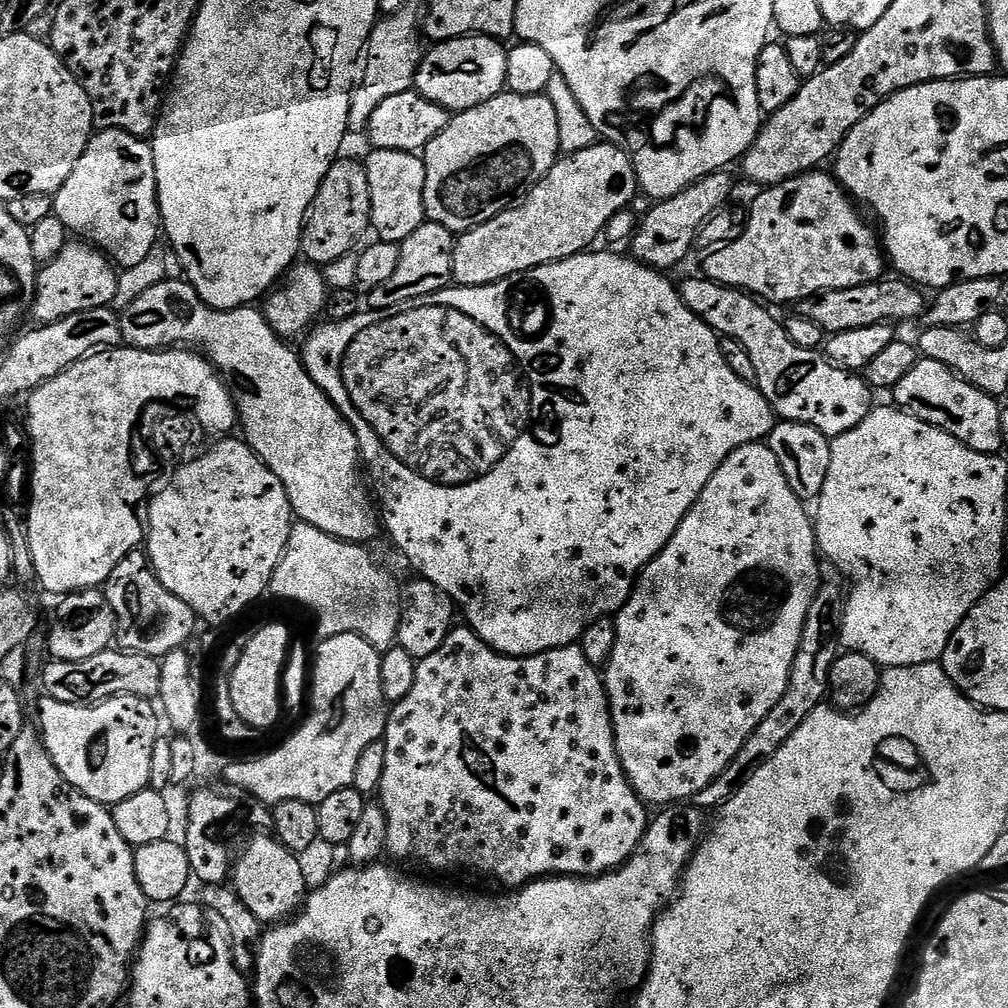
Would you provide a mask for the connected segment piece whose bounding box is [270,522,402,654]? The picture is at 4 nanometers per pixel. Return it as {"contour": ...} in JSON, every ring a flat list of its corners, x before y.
{"contour":[[293,523,286,550,272,575,271,595,281,596,284,600,293,600,296,604,305,604,316,611,320,619,320,636,327,638,338,634,358,634,369,640,383,654,397,647,400,639,400,594,401,585,384,568,376,565,374,557,363,544,351,544,322,534,309,524]]}

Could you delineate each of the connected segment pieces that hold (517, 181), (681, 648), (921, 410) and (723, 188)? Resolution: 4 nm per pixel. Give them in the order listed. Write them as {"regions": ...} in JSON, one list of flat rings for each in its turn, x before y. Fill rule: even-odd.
{"regions":[[[505,90,470,110,457,112,449,119,446,130,422,149,426,166,424,210,427,219,446,226,453,234,466,233,519,201,528,189,548,175,560,155,558,114,554,114,554,106,547,95,523,96]],[[757,442,736,448,728,455,726,462,718,466,714,478,706,482,706,490,694,502,686,518,678,526,674,538,655,558,641,570,634,581,632,597,624,603,615,617,616,641,614,654,602,672,604,688,608,691,608,705,612,711,612,725,616,735,618,758,632,788,640,795,645,805,676,806,691,801,699,792,706,790,710,782,718,778,730,766,730,762,742,750,742,746,752,737,754,730,782,702,786,686,790,682,790,670,802,642,802,630,810,614,816,592,820,589,820,560,816,546,816,529,813,517,806,509,805,501,799,500,778,466,778,458,768,449,767,443]],[[917,359,914,370,910,370,910,374,906,374,906,378,902,378,902,382,898,382,898,386,890,389,890,396,892,396,891,403,895,407,909,412,914,418,918,418,954,438,958,438,958,442,970,446,970,450,978,450,982,454,996,454,1005,447,1002,442,1001,401,997,397,978,390,978,386,970,386,970,382,966,382,961,376,951,372,946,366,942,366,942,362]],[[724,170,711,172,709,176,703,176,698,182,694,182,689,188,682,189,678,194,653,203,651,205,652,209,645,216,641,215,639,217,636,230,632,233,630,241,630,247,632,247,631,259,639,260,646,267,657,270,669,270,668,268,674,267,675,264,682,263,687,258,688,251,693,251,696,235,699,234,700,228,709,218,729,203,728,195,732,192,732,180,727,176,728,174]]]}

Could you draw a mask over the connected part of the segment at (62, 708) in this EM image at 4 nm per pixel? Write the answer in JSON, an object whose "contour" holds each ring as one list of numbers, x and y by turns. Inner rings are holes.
{"contour":[[41,695,39,699,38,731,54,766,58,766,67,784,77,788,86,798,97,800,102,806,115,806,130,798,130,794,138,794,149,787,150,758,154,758,154,742,162,736,161,717,158,712,156,717,152,700,143,700,137,696,115,696,101,704,67,704,46,695]]}

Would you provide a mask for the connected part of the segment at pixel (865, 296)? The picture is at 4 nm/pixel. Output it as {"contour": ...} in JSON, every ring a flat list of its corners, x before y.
{"contour":[[881,278,869,284,850,286,842,290,818,292,814,298,799,301,799,315,810,318,810,322,818,322,818,326,822,326,828,334,862,330,862,326,892,324,896,320,919,321,926,311,926,300,924,304,923,296,925,293,903,278,888,279]]}

